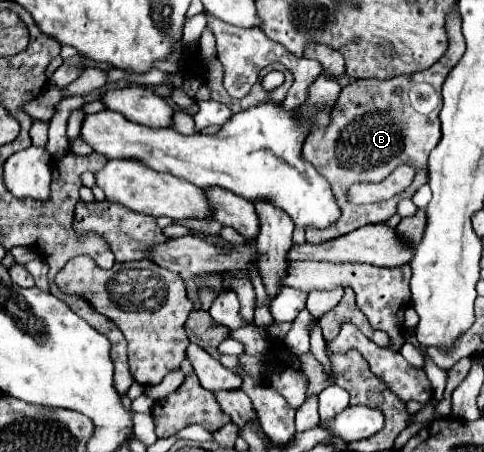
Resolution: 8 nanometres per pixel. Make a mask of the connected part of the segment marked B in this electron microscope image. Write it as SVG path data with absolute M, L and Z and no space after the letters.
M460 16L448 18L448 36L450 46L446 54L428 70L416 72L410 76L396 76L390 80L354 80L348 86L342 88L342 96L338 100L338 106L330 114L330 124L324 128L314 130L306 142L304 142L304 158L316 166L316 170L328 178L334 196L342 208L342 218L330 226L328 230L306 230L306 240L310 244L322 244L328 240L334 240L336 236L344 236L356 228L362 228L366 224L378 224L388 222L396 214L398 202L382 202L382 204L368 204L368 206L356 206L348 204L346 192L348 186L356 182L380 182L388 178L400 164L410 164L416 168L416 186L424 186L428 182L428 156L432 148L440 142L440 118L434 110L428 116L418 114L408 100L408 92L416 82L432 82L436 86L436 92L440 92L444 84L444 76L458 64L460 56L464 54L464 36L460 32Z

